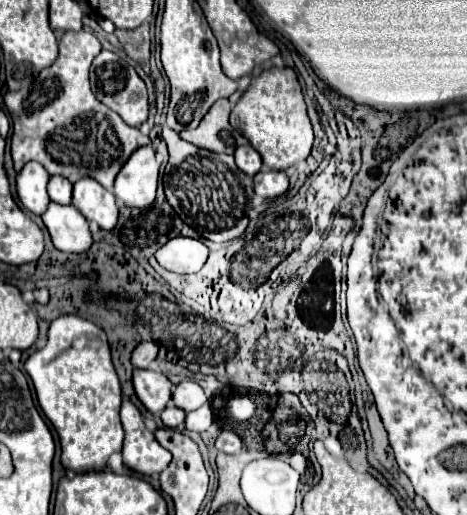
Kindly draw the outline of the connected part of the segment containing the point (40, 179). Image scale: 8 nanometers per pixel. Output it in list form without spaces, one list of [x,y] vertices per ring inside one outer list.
[[[27,162],[27,166],[23,166],[23,170],[17,174],[17,196],[33,214],[43,214],[49,204],[47,180],[49,174],[43,170],[43,166],[39,166],[39,162]]]

